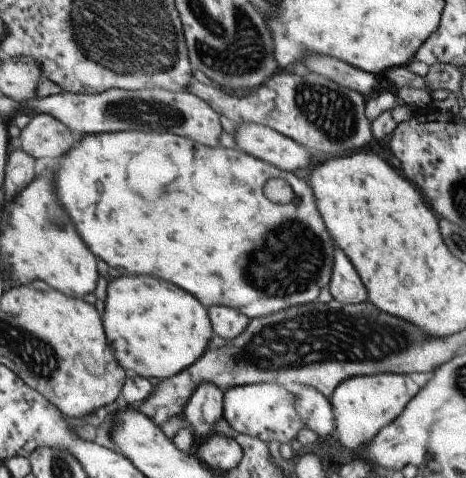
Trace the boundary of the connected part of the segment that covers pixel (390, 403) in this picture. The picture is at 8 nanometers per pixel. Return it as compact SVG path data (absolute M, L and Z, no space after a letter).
M374 374L354 376L341 381L331 393L330 405L338 441L353 452L368 444L378 430L392 423L410 399L418 393L418 386L404 374Z

